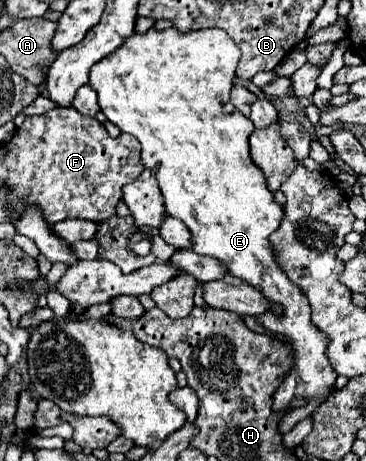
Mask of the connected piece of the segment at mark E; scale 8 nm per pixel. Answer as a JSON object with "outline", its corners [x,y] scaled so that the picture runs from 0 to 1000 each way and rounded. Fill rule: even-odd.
{"outline":[[[410,61],[399,74],[366,74],[355,78],[311,117],[279,126],[251,152],[246,152],[246,187],[268,200],[268,226],[279,234],[279,243],[290,247],[290,256],[301,265],[311,265],[333,286],[344,291],[361,291],[366,299],[383,304],[388,312],[388,351],[399,364],[426,364],[426,386],[432,386],[432,399],[437,399],[437,412],[443,412],[443,425],[448,425],[448,443],[454,443],[454,460],[470,464],[475,473],[497,477],[519,508],[525,508],[525,542],[546,555],[579,555],[601,568],[612,568],[612,581],[634,594],[634,599],[650,599],[661,603],[667,612],[678,612],[683,620],[705,620],[710,633],[721,638],[721,646],[732,646],[732,655],[754,659],[770,668],[770,681],[743,681],[743,672],[732,672],[732,681],[716,681],[716,685],[699,685],[705,698],[743,725],[770,725],[770,729],[787,729],[787,751],[798,755],[798,768],[803,768],[803,790],[792,798],[792,807],[776,816],[770,833],[760,837],[754,855],[749,855],[749,894],[787,894],[798,885],[798,872],[809,863],[836,863],[842,872],[858,868],[858,863],[885,863],[896,859],[907,846],[913,846],[913,833],[918,833],[918,807],[907,803],[902,785],[896,785],[896,772],[891,772],[891,746],[896,746],[896,733],[885,720],[874,720],[852,694],[847,694],[847,664],[842,664],[842,646],[825,638],[825,629],[798,616],[798,607],[787,603],[787,594],[776,594],[776,586],[765,581],[765,573],[754,568],[754,547],[749,547],[749,534],[743,525],[732,521],[743,503],[760,499],[770,473],[776,473],[776,451],[765,443],[754,443],[743,416],[732,412],[732,399],[727,399],[727,386],[721,386],[721,373],[705,369],[705,360],[689,351],[683,343],[683,317],[678,317],[678,295],[694,278],[689,260],[672,256],[667,247],[656,247],[634,221],[628,221],[628,191],[639,182],[639,152],[650,143],[650,130],[656,130],[656,104],[645,100],[645,91],[634,91],[634,82],[601,65],[601,61],[568,61],[568,65],[536,65],[536,69],[514,69],[514,74],[497,74],[475,61],[459,61],[459,65],[443,65],[432,69],[426,61]]]}

